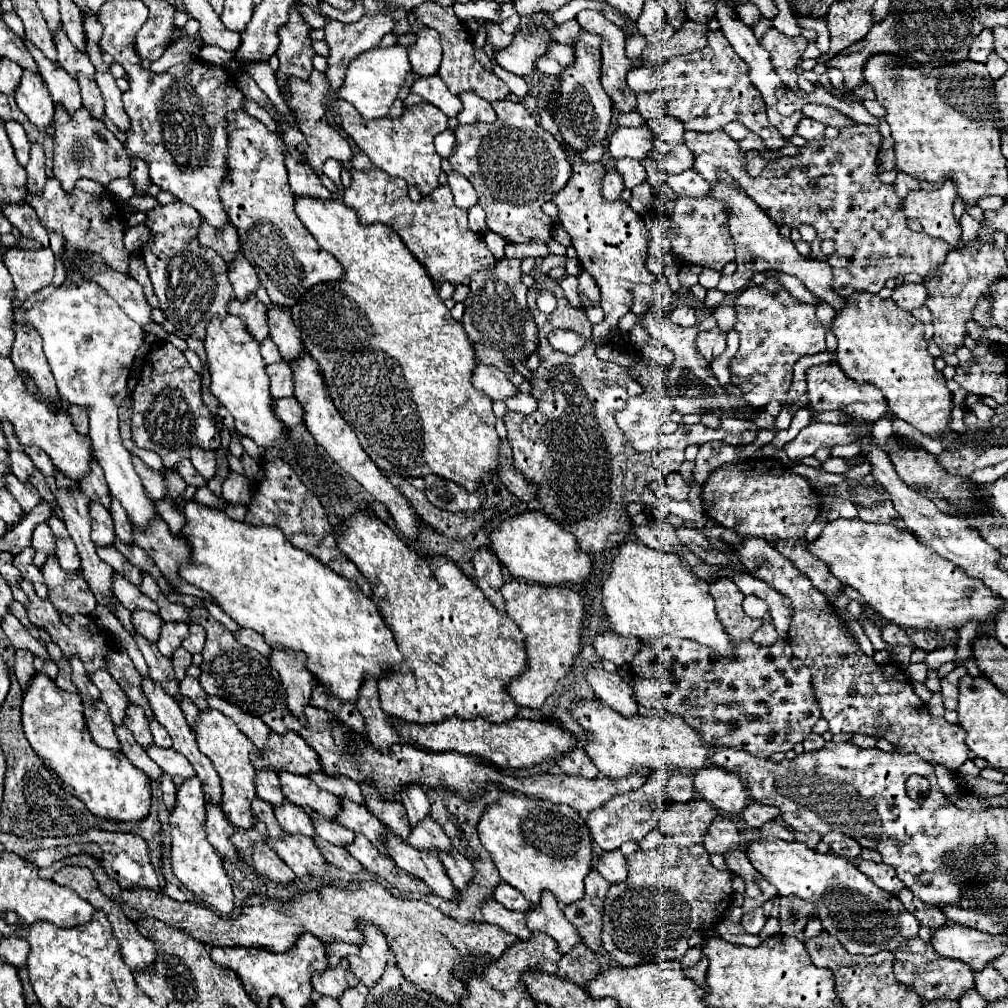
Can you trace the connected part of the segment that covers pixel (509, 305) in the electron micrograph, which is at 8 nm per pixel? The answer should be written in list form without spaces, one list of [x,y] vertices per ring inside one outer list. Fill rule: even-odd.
[[[502,258],[496,260],[494,266],[488,270],[480,270],[470,280],[470,294],[464,300],[464,318],[462,326],[470,340],[482,342],[494,350],[502,350],[508,360],[526,360],[530,354],[536,352],[538,346],[538,332],[534,318],[526,306],[526,286],[522,284],[520,260],[516,258]]]

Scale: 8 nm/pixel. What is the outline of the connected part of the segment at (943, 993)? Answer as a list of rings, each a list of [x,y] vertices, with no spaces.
[[[918,936],[908,938],[900,950],[894,950],[894,976],[900,984],[914,990],[924,1000],[936,1000],[936,998],[952,998],[958,1000],[966,990],[974,988],[974,972],[968,968],[968,964],[944,958],[932,950],[932,944],[922,942]]]

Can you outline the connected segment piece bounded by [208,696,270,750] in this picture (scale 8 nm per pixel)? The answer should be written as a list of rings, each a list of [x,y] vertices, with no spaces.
[[[208,696],[208,706],[210,706],[210,708],[216,708],[216,710],[220,710],[222,714],[226,714],[228,718],[232,718],[232,720],[236,722],[236,726],[240,728],[240,732],[244,732],[248,738],[252,738],[252,742],[256,744],[258,750],[264,748],[270,730],[268,730],[268,726],[266,726],[260,718],[242,712],[238,706],[230,704],[228,700],[224,700],[224,698],[220,698],[220,696]]]

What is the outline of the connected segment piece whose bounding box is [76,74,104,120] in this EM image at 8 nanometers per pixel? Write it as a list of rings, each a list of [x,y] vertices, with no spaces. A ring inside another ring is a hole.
[[[80,74],[80,78],[76,78],[80,88],[82,88],[82,102],[88,108],[88,112],[92,116],[96,116],[98,120],[104,118],[104,100],[100,96],[100,90],[96,86],[96,82],[92,78],[84,78],[84,74]]]

